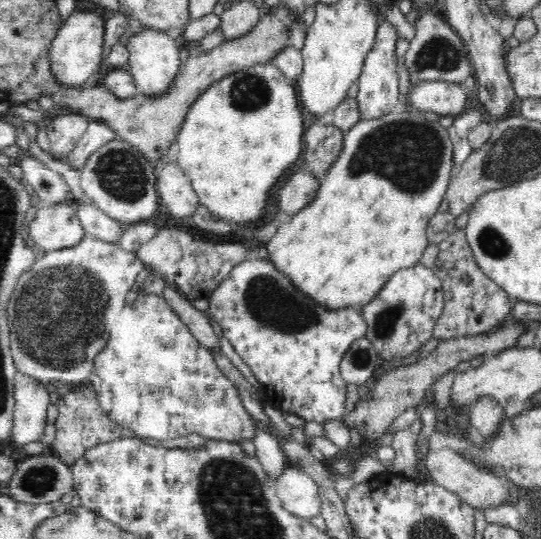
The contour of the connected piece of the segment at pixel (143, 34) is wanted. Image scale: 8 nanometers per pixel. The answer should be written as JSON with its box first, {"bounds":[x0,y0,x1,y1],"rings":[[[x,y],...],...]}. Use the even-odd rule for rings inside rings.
{"bounds":[126,25,182,97],"rings":[[[143,25],[143,30],[133,35],[126,46],[130,51],[127,70],[141,94],[146,97],[158,97],[169,91],[171,83],[182,68],[182,41],[165,31]]]}

